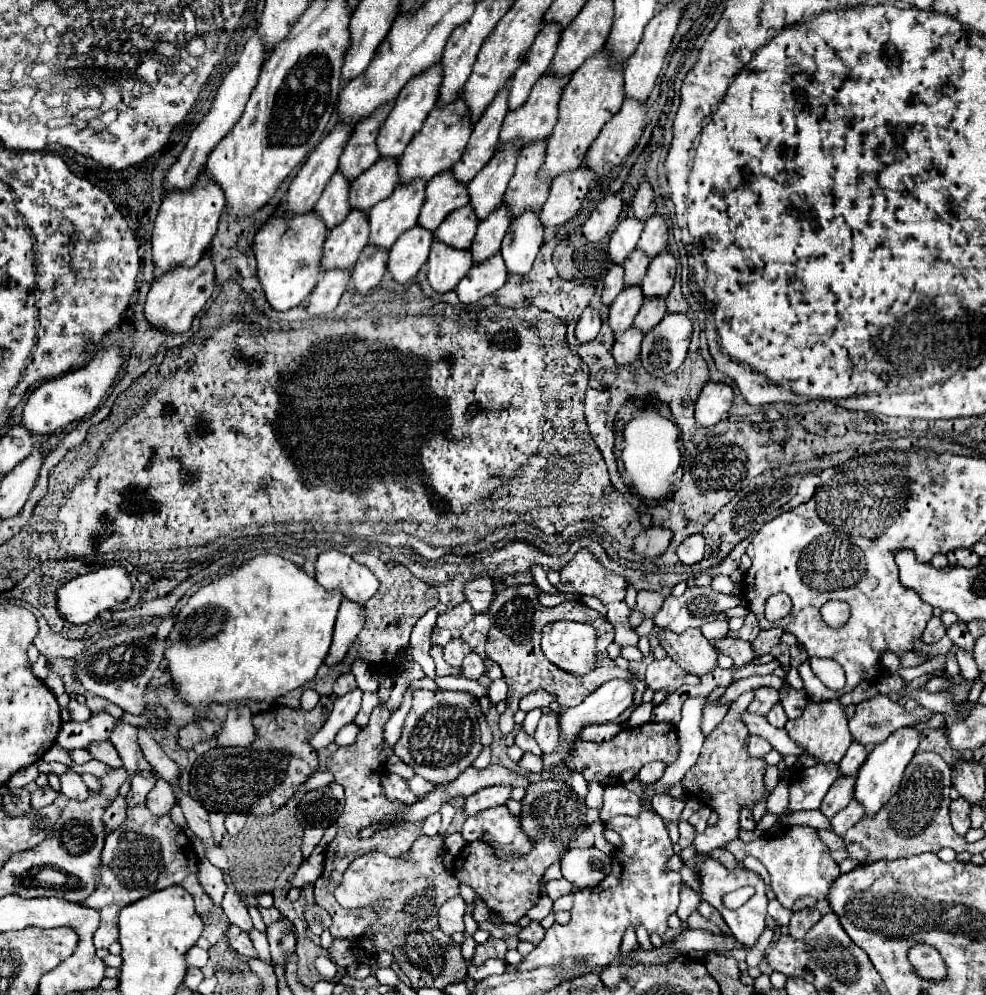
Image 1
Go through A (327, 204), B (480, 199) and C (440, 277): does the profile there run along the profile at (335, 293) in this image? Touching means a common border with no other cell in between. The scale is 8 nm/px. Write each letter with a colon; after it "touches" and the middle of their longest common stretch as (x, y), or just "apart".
A: apart
B: apart
C: apart

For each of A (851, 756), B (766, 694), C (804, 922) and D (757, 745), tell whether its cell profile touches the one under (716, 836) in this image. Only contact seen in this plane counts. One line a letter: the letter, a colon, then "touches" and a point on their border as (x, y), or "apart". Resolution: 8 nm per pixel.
A: apart
B: touches (752, 700)
C: apart
D: touches (749, 753)

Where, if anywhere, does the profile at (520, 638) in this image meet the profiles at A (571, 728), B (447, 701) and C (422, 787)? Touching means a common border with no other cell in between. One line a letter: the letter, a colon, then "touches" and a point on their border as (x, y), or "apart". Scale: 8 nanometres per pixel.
A: touches (595, 690)
B: apart
C: apart

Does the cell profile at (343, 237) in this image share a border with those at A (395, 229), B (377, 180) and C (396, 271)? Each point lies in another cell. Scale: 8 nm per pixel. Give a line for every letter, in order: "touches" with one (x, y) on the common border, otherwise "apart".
A: touches (368, 228)
B: touches (359, 210)
C: apart

